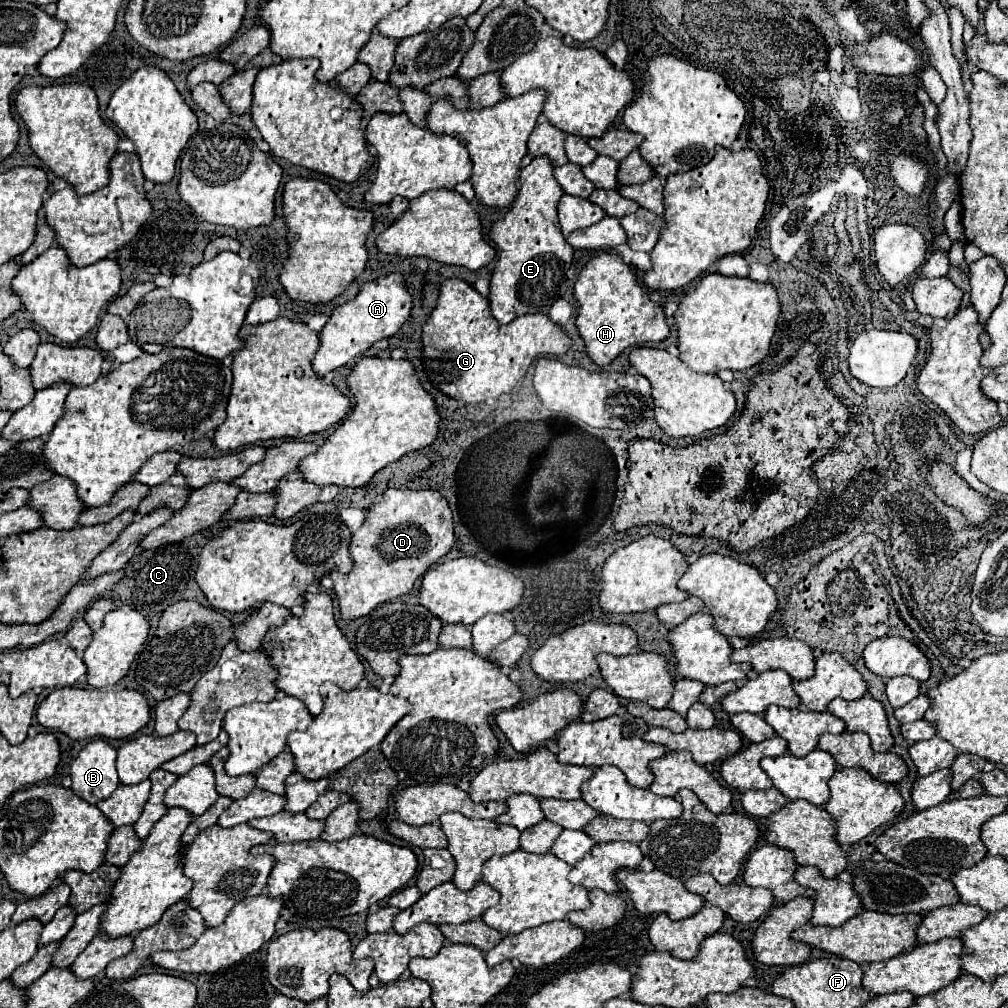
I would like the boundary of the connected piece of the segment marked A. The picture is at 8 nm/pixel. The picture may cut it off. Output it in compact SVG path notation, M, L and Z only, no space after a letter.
M384 276L382 280L364 284L358 296L338 306L330 314L326 326L320 330L318 334L320 346L312 360L314 372L318 372L318 376L332 372L334 368L344 366L354 356L366 352L374 342L394 336L400 330L400 326L408 320L410 310L412 310L412 296L406 292L402 276Z

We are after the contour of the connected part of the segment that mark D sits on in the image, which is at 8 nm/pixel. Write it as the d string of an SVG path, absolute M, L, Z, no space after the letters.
M388 488L382 500L368 508L364 524L352 534L352 570L348 574L330 572L340 616L344 620L354 620L370 614L378 604L408 594L414 582L450 552L454 544L452 528L452 512L440 492Z

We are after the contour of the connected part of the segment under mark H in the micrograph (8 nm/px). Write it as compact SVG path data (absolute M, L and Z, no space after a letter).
M612 252L596 254L584 264L574 284L574 298L578 302L576 328L584 340L586 354L596 366L608 366L630 346L660 342L670 334L662 306L648 298L646 288L632 272L632 266L624 264L622 258Z

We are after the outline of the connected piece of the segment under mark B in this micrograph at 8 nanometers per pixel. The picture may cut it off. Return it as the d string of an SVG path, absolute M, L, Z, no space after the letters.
M104 740L88 742L70 766L72 792L90 804L108 798L120 784L116 774L116 750Z

